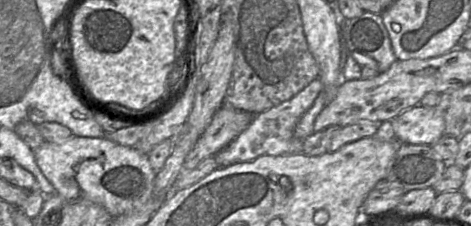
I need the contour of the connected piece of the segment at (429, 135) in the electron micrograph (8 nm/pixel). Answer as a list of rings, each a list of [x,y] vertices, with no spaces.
[[[418,104],[392,120],[395,138],[400,143],[432,145],[445,135],[445,121],[431,107]]]

